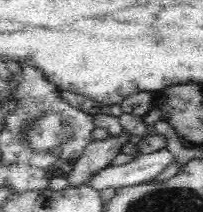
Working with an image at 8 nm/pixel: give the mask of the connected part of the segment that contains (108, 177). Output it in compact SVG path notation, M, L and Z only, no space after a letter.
M167 149L151 154L136 154L134 159L125 165L111 164L92 173L87 179L87 185L100 192L110 187L119 190L121 187L148 183L173 163L174 156Z

